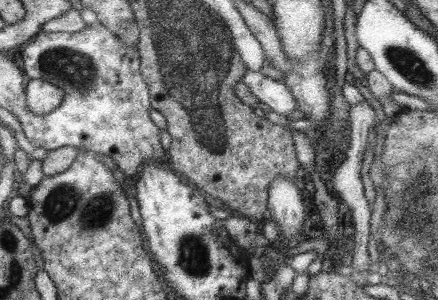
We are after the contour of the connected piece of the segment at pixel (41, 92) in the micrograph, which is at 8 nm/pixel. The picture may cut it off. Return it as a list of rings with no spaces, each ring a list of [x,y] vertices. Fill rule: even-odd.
[[[41,79],[25,80],[25,106],[34,115],[50,113],[62,101],[62,90]]]

